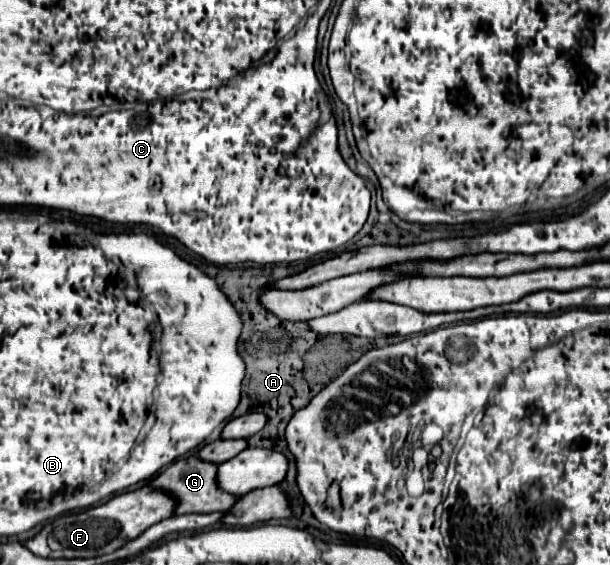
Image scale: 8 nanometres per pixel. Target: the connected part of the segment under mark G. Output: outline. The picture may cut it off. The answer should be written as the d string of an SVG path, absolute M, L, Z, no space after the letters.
M186 454L172 462L164 472L160 472L156 478L152 478L148 484L154 488L162 488L170 492L180 504L176 508L176 514L190 514L190 512L226 512L236 504L236 496L224 492L216 482L216 464L206 464L206 460L200 460L198 454Z

